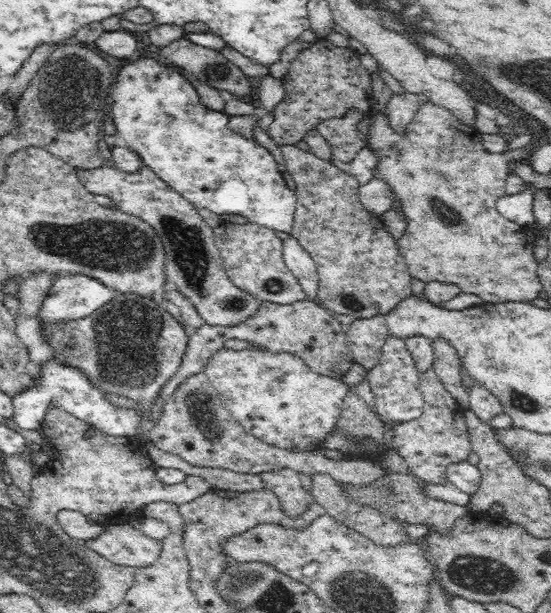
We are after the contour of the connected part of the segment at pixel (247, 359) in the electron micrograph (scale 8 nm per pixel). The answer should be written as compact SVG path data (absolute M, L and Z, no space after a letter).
M257 346L244 348L242 351L219 348L207 361L203 373L210 378L210 383L220 394L223 404L233 419L240 422L248 434L266 442L267 445L299 453L317 450L326 437L331 435L341 416L344 398L350 390L342 379L318 375L310 371L301 356L290 355L289 352L270 352Z

